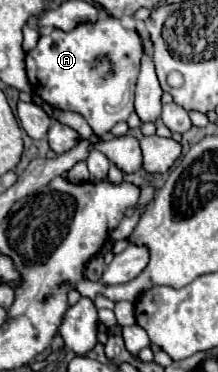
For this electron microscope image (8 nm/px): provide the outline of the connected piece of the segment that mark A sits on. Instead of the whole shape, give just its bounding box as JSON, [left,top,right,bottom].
[26,17,142,135]

